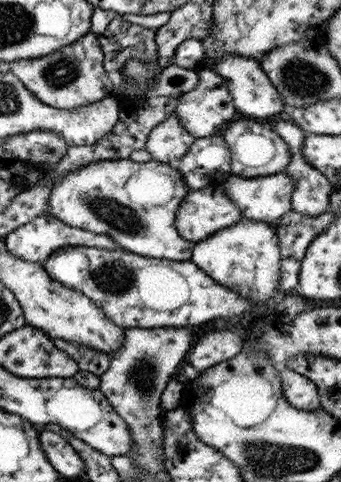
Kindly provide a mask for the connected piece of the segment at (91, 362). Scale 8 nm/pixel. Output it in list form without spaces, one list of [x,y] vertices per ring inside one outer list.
[[[54,340],[52,345],[72,358],[80,370],[94,374],[98,378],[108,368],[110,355],[100,350],[88,349],[76,342],[58,340]]]

